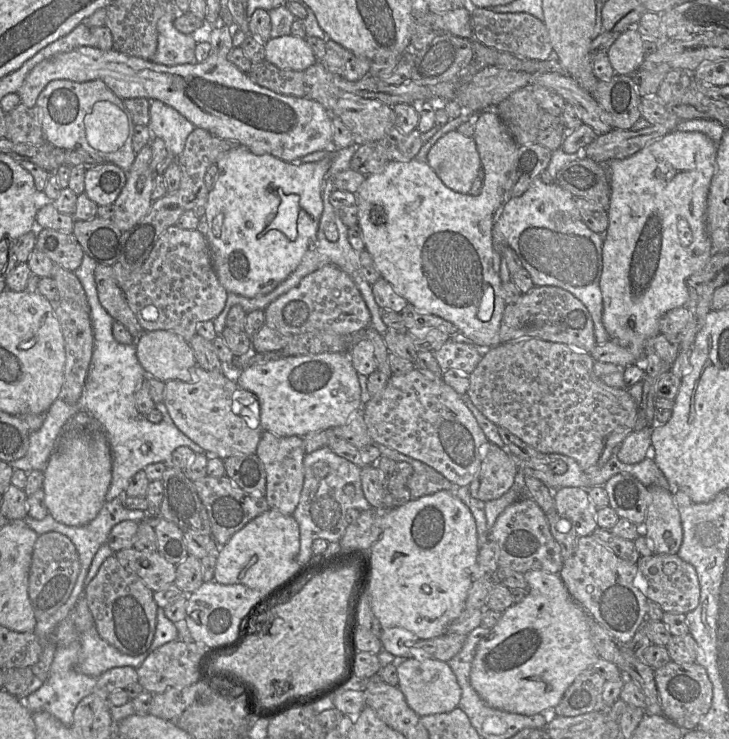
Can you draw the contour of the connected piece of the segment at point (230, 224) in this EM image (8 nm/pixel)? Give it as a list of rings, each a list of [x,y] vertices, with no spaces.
[[[243,146],[227,151],[218,160],[217,180],[206,205],[206,239],[214,270],[227,292],[246,298],[268,294],[297,268],[317,240],[322,186],[330,164],[330,156],[313,163],[286,162],[271,154],[254,154]]]

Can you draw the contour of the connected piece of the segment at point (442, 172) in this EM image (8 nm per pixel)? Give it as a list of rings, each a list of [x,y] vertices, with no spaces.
[[[457,131],[446,133],[431,147],[426,163],[446,187],[460,194],[468,194],[473,181],[481,175],[474,138]]]

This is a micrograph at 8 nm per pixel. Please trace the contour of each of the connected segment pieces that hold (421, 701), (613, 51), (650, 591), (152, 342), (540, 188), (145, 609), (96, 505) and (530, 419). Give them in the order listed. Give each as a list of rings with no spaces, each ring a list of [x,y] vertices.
[[[407,658],[399,660],[396,669],[398,673],[398,688],[410,708],[420,717],[451,712],[458,707],[461,688],[447,662],[436,659]]]
[[[635,28],[621,33],[607,52],[610,64],[619,75],[633,75],[645,58],[642,36]]]
[[[676,555],[640,556],[637,563],[638,582],[646,598],[658,604],[663,612],[686,614],[695,609],[700,599],[700,584],[695,568]]]
[[[167,330],[144,331],[136,340],[136,356],[148,376],[163,382],[182,380],[195,382],[190,379],[190,368],[197,365],[193,349],[181,336]]]
[[[539,176],[535,178],[523,195],[510,198],[504,204],[503,211],[493,227],[493,247],[501,256],[500,277],[502,283],[512,281],[507,262],[503,257],[503,249],[510,247],[520,259],[524,269],[530,274],[535,286],[561,288],[584,304],[593,320],[597,345],[603,345],[610,340],[602,322],[603,299],[599,284],[603,267],[603,237],[588,229],[584,224],[576,207],[575,197],[570,192],[562,189],[555,182],[544,184]]]
[[[115,554],[102,563],[96,576],[86,585],[85,598],[103,640],[129,656],[139,656],[150,648],[157,625],[158,605],[154,592],[136,573],[124,568]]]
[[[65,425],[63,426],[63,432],[61,433],[57,445],[53,452],[51,453],[47,465],[43,471],[44,480],[43,480],[43,490],[45,492],[45,502],[48,508],[48,513],[57,521],[67,526],[73,527],[81,527],[90,523],[92,520],[96,518],[103,505],[106,503],[106,494],[109,490],[111,481],[112,481],[112,454],[111,448],[109,445],[109,441],[106,433],[103,429],[89,429],[89,428],[69,428],[65,429]]]
[[[521,339],[499,344],[483,351],[483,357],[469,376],[467,395],[473,405],[491,422],[498,427],[508,430],[523,442],[543,454],[563,454],[573,458],[582,470],[604,465],[612,455],[613,449],[618,448],[621,442],[633,431],[638,413],[638,405],[632,395],[623,388],[612,388],[604,384],[593,371],[594,359],[590,353],[578,351],[563,343],[544,341],[541,339]]]

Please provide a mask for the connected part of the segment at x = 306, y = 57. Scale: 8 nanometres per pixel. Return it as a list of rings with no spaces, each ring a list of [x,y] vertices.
[[[292,34],[270,38],[265,43],[265,60],[280,69],[295,71],[318,62],[306,39]]]

